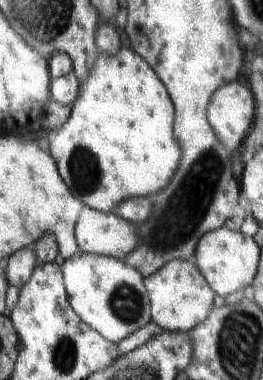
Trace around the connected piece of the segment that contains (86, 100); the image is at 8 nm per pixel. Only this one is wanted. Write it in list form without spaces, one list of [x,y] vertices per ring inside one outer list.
[[[123,46],[114,56],[101,55],[67,120],[38,133],[38,140],[42,137],[48,140],[50,154],[58,160],[62,176],[66,176],[65,183],[74,188],[74,196],[78,196],[85,207],[116,214],[116,208],[125,200],[164,191],[181,163],[181,146],[173,131],[175,106],[164,84],[146,62],[134,50]]]

